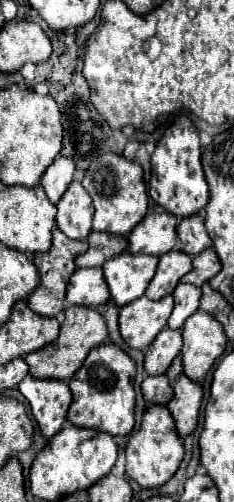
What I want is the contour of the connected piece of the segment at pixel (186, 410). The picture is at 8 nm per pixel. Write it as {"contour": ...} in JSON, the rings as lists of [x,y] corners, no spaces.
{"contour":[[[181,375],[173,383],[173,399],[167,403],[167,409],[173,415],[175,427],[179,437],[185,437],[195,431],[197,419],[199,419],[199,405],[201,405],[201,387],[195,381],[189,381],[185,375]]]}

